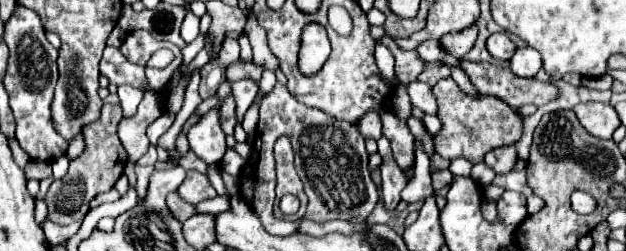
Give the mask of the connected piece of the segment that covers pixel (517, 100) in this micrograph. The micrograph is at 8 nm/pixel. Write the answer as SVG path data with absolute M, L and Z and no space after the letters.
M461 62L461 68L481 94L501 98L511 108L519 108L523 104L541 106L557 94L553 84L539 82L535 78L517 78L503 66L493 66L487 62Z

